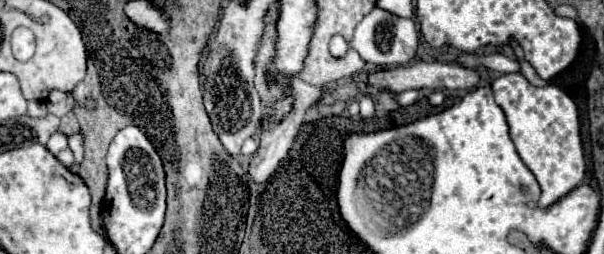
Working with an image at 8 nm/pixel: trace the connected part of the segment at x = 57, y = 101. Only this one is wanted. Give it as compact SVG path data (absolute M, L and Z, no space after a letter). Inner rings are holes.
M52 90L48 94L48 112L50 114L56 114L56 116L66 116L72 108L74 108L74 96L72 92L60 92L60 90Z

